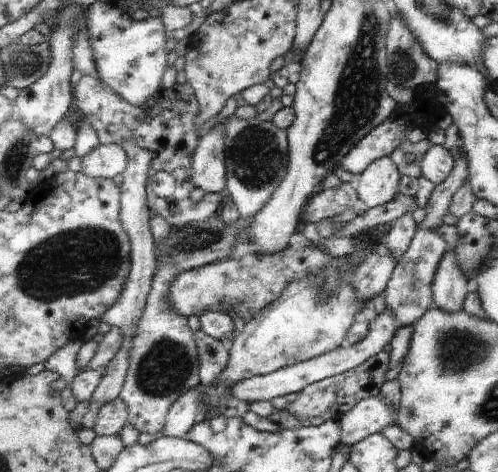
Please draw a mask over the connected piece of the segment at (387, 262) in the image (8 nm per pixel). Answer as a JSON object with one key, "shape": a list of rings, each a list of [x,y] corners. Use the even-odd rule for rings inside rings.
{"shape":[[[384,243],[377,245],[355,274],[349,276],[358,297],[368,302],[373,296],[385,292],[397,264],[398,260],[391,249]]]}

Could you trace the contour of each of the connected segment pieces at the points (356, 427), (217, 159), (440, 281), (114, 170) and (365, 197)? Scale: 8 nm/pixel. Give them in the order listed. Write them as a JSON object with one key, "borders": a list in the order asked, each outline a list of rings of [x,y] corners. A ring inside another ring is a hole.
{"borders":[[[[381,395],[364,399],[358,406],[339,420],[342,443],[353,446],[366,440],[370,435],[383,432],[396,425],[399,410],[390,405]]],[[[222,121],[201,137],[196,148],[191,172],[192,182],[199,193],[226,193],[228,177],[225,131]]],[[[448,250],[437,270],[432,294],[434,305],[447,313],[463,311],[465,296],[472,290],[471,282],[458,266],[453,250]]],[[[100,145],[90,156],[81,159],[82,172],[94,178],[112,179],[127,168],[127,155],[120,145]]],[[[382,157],[378,159],[372,166],[369,166],[356,178],[355,186],[356,192],[360,196],[360,204],[367,208],[373,208],[375,206],[381,206],[395,200],[397,194],[399,194],[399,184],[401,184],[401,172],[395,165],[395,162],[390,157]]]]}

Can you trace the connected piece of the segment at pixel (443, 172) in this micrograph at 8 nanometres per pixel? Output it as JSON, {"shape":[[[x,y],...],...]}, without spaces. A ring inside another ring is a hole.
{"shape":[[[433,145],[427,152],[422,163],[423,177],[432,183],[445,183],[455,169],[456,159],[444,145]]]}

